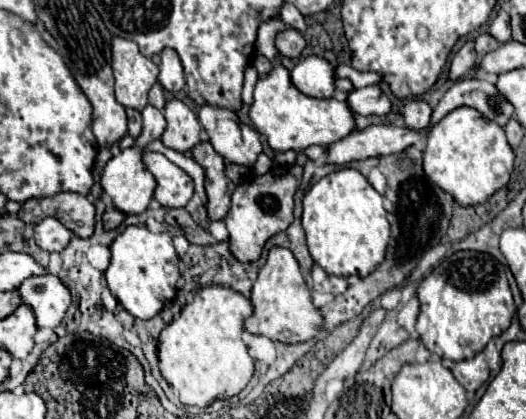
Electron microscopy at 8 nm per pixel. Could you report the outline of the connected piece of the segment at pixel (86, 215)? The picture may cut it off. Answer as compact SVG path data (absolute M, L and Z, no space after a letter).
M58 192L56 196L34 200L32 208L30 208L30 204L22 204L22 210L18 212L18 218L22 218L28 224L28 220L32 220L32 210L36 208L36 204L40 204L42 216L52 216L56 212L68 214L74 224L64 224L64 226L68 230L72 230L74 234L78 234L80 238L92 236L96 208L86 196L76 194L76 192Z

